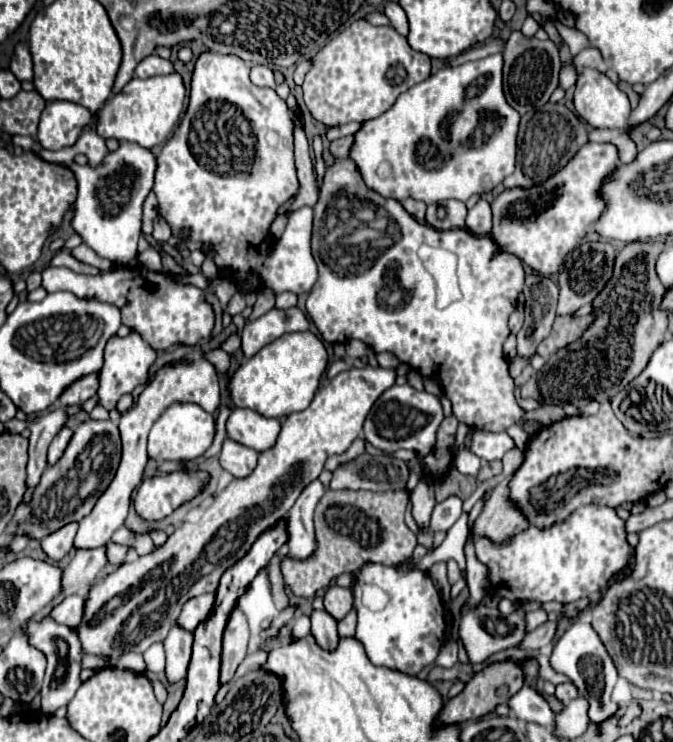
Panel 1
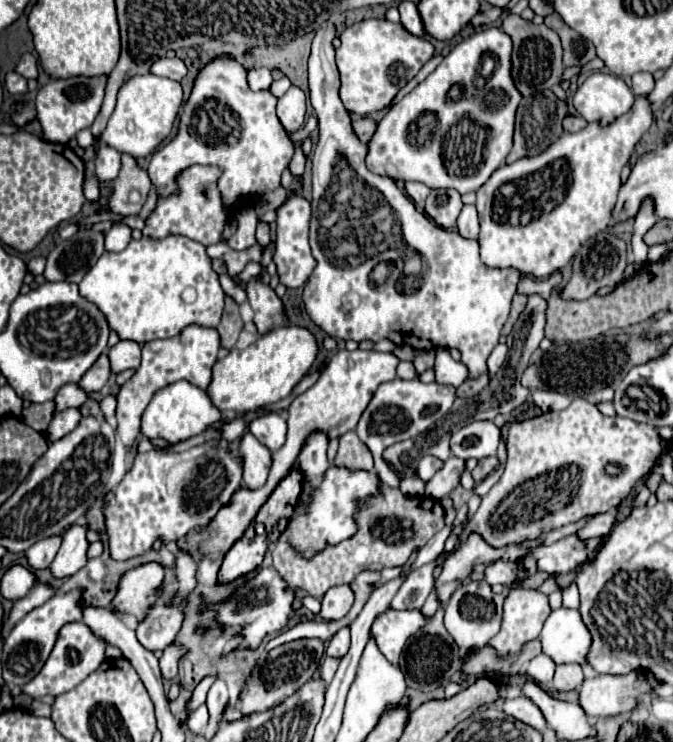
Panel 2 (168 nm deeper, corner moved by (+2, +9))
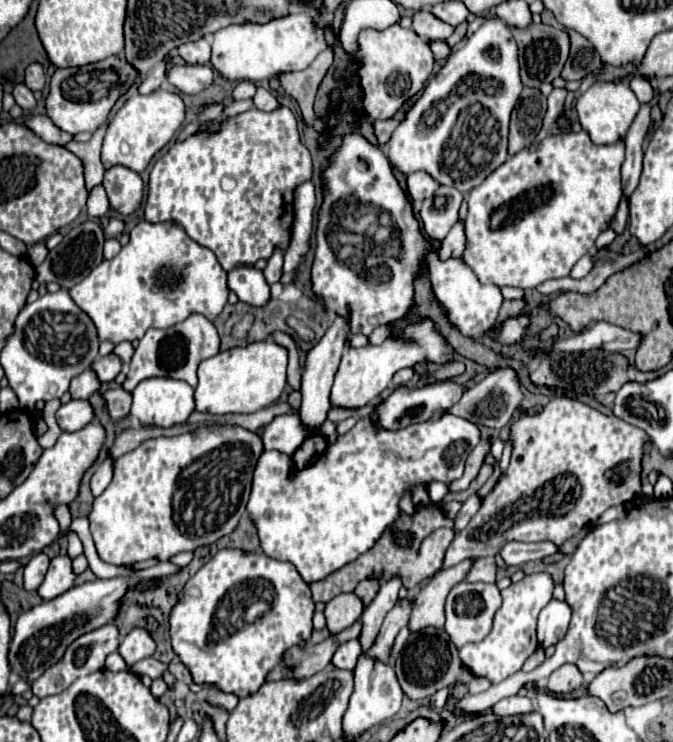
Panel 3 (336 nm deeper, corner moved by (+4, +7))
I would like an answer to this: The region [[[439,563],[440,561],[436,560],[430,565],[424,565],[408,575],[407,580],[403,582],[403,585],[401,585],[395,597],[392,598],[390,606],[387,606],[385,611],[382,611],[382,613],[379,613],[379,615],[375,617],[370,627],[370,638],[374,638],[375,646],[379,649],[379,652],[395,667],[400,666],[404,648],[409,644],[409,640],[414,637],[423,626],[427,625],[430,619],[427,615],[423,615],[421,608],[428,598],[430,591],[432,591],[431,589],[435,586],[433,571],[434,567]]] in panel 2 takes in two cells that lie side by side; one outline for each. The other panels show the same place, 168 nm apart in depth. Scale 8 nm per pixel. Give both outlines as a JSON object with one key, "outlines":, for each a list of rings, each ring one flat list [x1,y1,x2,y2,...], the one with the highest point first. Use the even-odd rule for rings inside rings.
{"outlines":[[[436,560,408,575,407,580,392,598,390,606,397,610,422,608,431,589,435,586,433,571,439,563,440,561]],[[387,606,373,620,370,638,374,638,375,646,387,661,399,667,404,648,427,625,429,619,427,615,423,615,421,608,397,610]]]}

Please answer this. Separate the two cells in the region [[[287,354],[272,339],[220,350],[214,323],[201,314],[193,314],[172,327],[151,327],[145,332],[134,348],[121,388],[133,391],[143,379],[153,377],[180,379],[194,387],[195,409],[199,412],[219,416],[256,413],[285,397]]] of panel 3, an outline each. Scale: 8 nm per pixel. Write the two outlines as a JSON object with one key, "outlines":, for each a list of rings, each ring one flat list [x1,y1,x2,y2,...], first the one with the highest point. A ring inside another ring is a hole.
{"outlines":[[[193,314,172,327,151,327,134,348,134,355,126,369,126,379,121,388,133,391,143,379,166,377,183,380,191,387,198,382,197,368,201,361,220,353,220,338,214,323,201,314]],[[268,339,265,341,249,343,249,345,246,345,245,347,234,347,226,351,220,350,220,353,217,353,217,355,213,355,213,357,209,357,209,359,201,361,199,367,197,368,198,382,196,387,194,387,195,409,199,412,219,416,226,414,248,414,256,413,264,407,269,407,269,405,274,405,275,403,280,402,280,400,285,397,283,390,287,382,287,354,288,352,285,348,279,346,272,339]]]}

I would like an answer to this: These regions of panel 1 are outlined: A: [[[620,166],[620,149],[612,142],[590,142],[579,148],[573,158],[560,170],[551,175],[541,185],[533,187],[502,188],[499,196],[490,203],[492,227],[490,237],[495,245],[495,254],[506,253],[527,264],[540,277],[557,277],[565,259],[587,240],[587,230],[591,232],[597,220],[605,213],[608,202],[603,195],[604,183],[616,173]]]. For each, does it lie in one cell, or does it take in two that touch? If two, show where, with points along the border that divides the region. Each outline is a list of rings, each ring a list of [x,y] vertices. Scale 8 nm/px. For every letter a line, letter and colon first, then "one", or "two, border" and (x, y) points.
A: one

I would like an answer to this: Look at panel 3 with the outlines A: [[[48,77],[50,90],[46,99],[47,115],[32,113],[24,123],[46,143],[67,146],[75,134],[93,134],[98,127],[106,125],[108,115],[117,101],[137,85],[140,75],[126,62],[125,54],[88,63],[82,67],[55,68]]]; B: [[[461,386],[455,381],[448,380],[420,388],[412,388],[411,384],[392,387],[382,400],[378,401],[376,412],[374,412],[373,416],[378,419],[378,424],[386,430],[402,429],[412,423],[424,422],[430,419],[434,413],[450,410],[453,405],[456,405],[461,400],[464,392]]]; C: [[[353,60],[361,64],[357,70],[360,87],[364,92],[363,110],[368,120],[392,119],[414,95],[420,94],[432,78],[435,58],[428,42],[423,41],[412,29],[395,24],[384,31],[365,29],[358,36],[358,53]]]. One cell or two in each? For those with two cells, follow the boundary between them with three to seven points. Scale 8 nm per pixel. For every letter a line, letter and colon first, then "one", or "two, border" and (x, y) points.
A: two, border (45, 115), (57, 126), (72, 135)
B: one
C: one

